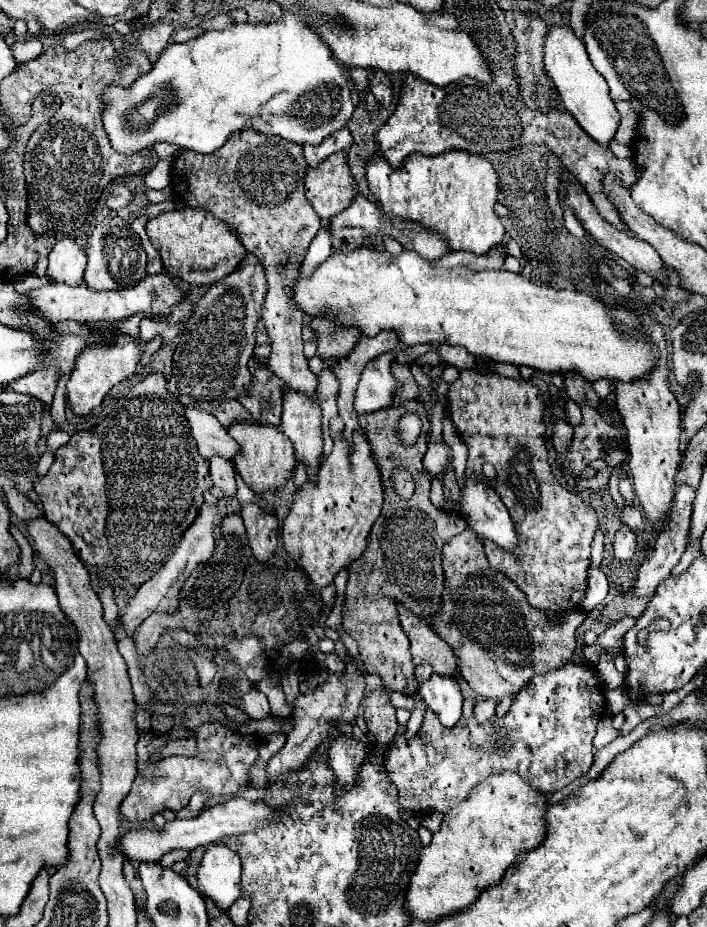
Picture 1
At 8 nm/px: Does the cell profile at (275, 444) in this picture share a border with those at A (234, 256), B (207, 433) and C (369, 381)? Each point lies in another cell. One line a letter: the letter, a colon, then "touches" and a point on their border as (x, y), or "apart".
A: apart
B: touches (235, 441)
C: apart

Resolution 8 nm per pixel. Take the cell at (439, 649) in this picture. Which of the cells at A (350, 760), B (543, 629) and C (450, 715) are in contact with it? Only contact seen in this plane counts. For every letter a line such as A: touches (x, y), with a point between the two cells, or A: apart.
A: apart
B: touches (449, 645)
C: touches (440, 674)

